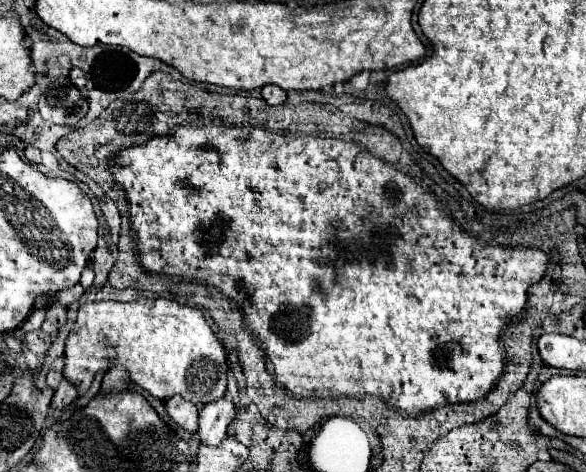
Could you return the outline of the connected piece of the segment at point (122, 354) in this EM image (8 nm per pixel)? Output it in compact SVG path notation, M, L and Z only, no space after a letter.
M137 299L137 301L129 301L129 303L119 303L119 301L93 301L93 303L85 303L79 307L79 315L77 315L77 321L73 325L73 329L69 331L69 337L67 337L67 343L65 343L65 369L63 369L63 375L65 379L69 379L71 383L77 385L79 393L87 393L93 377L97 371L107 371L111 369L113 365L123 365L129 373L131 373L131 381L143 389L147 389L153 397L157 399L171 399L173 395L181 395L183 399L195 403L199 409L209 403L209 401L215 401L219 399L225 391L227 391L227 355L225 355L225 347L223 343L215 337L215 333L211 331L211 327L207 325L205 317L203 317L203 311L197 309L197 307L187 307L187 305L179 305L175 301L169 301L169 299Z

